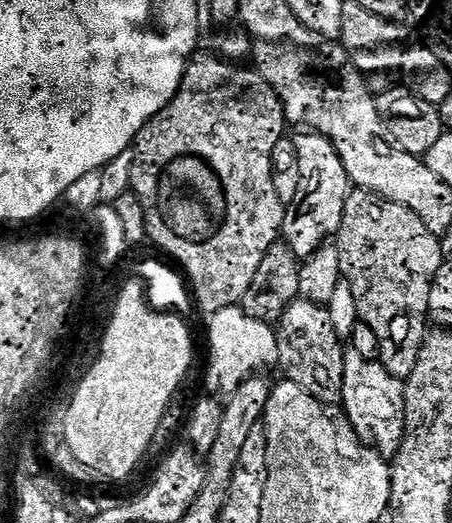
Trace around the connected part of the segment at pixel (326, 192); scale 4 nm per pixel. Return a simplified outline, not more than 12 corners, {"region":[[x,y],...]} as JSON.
{"region":[[292,136],[299,190],[283,242],[310,259],[336,236],[351,190],[335,145]]}

